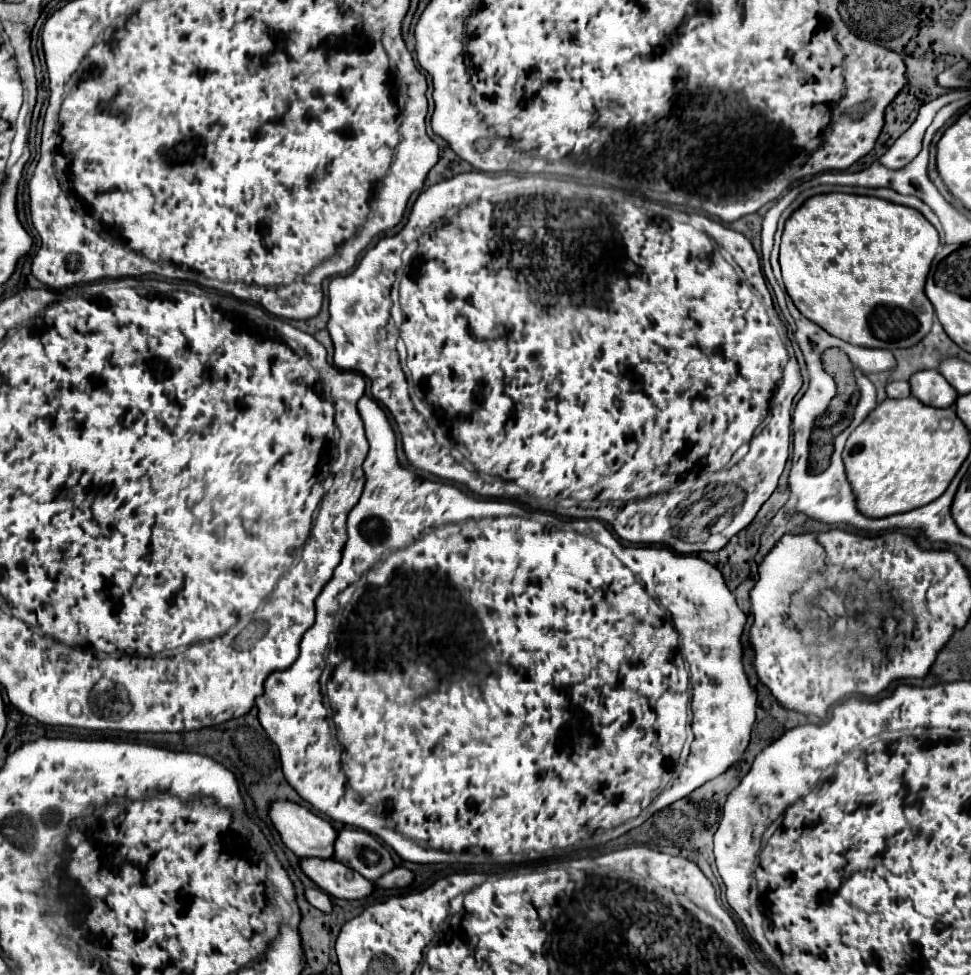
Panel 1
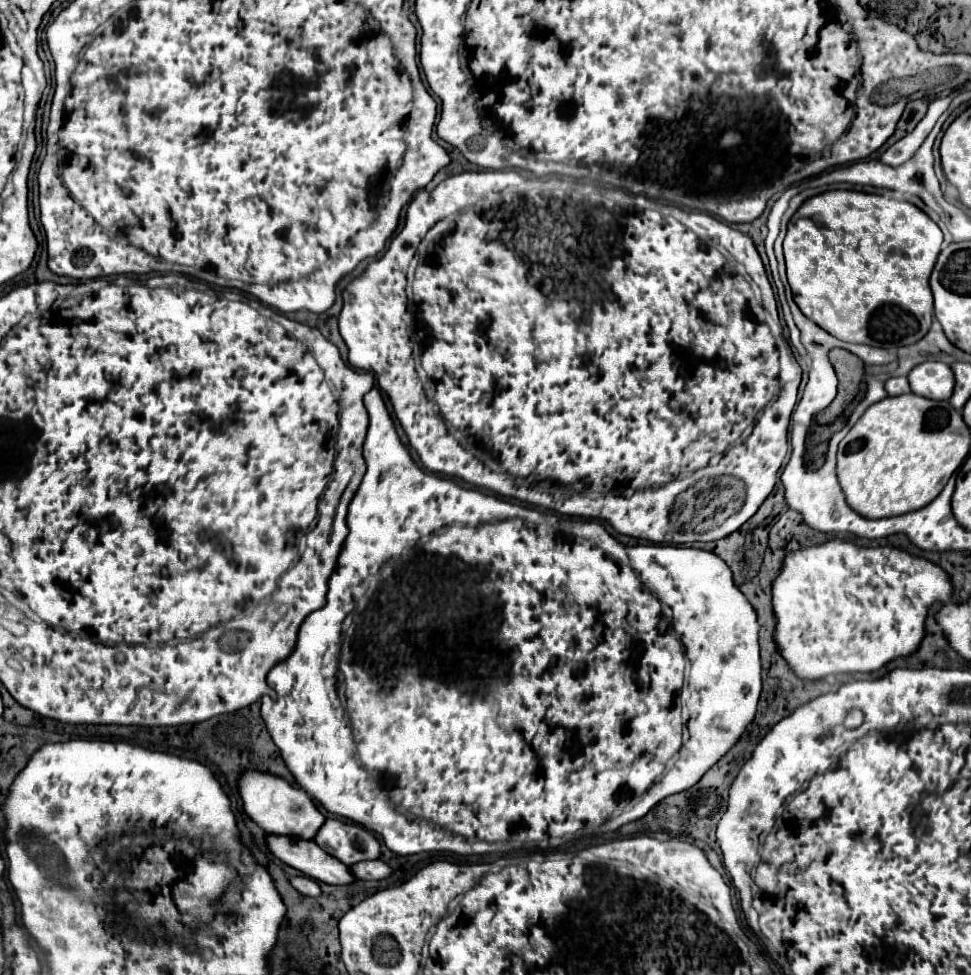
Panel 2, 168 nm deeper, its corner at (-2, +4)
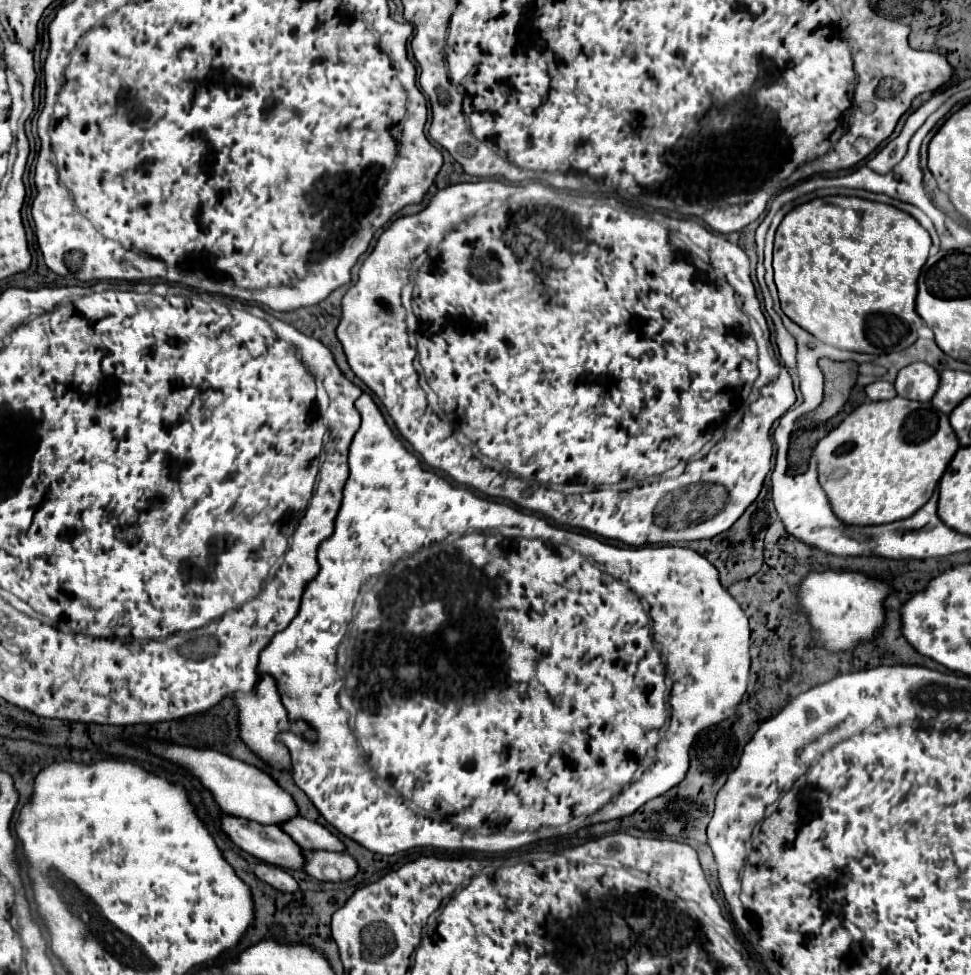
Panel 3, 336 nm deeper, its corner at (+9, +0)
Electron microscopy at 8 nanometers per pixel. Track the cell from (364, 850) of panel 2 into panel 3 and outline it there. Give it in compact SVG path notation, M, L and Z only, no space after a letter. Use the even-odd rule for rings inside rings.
M289 818L287 822L281 822L279 828L291 836L299 846L321 846L321 850L343 850L343 842L333 836L329 830L325 830L321 824L311 822L307 818Z

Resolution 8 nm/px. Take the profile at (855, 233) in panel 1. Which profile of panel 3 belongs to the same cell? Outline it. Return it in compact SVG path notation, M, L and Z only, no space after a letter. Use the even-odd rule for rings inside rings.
M827 196L793 208L777 228L773 270L779 290L781 310L817 340L853 352L885 354L909 348L923 326L915 312L917 278L927 262L931 236L921 224L889 204L863 198Z

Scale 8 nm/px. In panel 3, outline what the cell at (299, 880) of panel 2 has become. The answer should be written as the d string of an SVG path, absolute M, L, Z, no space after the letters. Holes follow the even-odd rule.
M259 862L259 864L255 864L253 872L255 872L255 876L257 876L259 880L267 882L269 886L273 886L273 888L277 888L277 890L281 890L281 892L299 890L299 884L295 882L295 878L293 878L289 872L285 872L283 868L279 868L279 866Z

